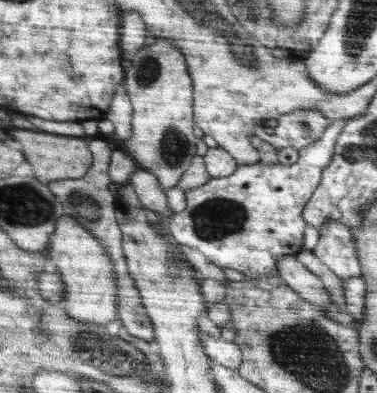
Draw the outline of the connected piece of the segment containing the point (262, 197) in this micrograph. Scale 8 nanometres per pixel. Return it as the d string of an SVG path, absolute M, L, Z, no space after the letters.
M347 119L335 120L325 128L321 137L299 151L293 165L267 165L260 161L249 165L238 165L233 174L227 177L211 178L207 183L185 190L185 209L176 213L164 223L164 229L173 241L199 251L215 265L240 271L247 277L278 277L278 259L296 257L303 249L305 231L305 207L307 201L321 185L322 174L332 162L336 140L344 129Z

